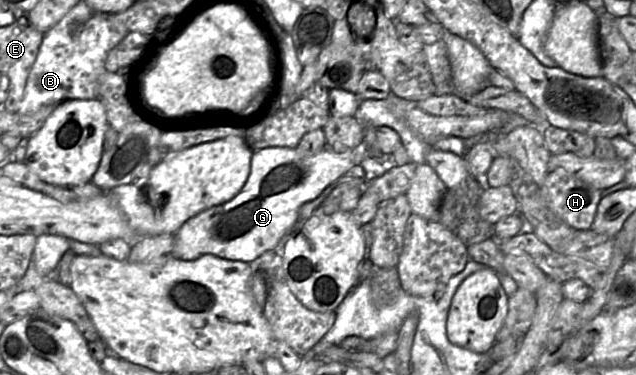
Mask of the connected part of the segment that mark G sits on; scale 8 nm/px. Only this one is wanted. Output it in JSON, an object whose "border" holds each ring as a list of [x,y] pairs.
{"border":[[[363,141],[362,145],[343,153],[336,153],[325,147],[312,156],[303,155],[295,148],[287,147],[267,147],[253,151],[250,173],[241,191],[232,199],[209,208],[185,222],[174,233],[171,256],[183,261],[193,261],[204,255],[211,255],[230,261],[252,262],[272,250],[283,237],[296,229],[299,210],[304,204],[316,199],[352,167],[360,165],[367,155]]]}

